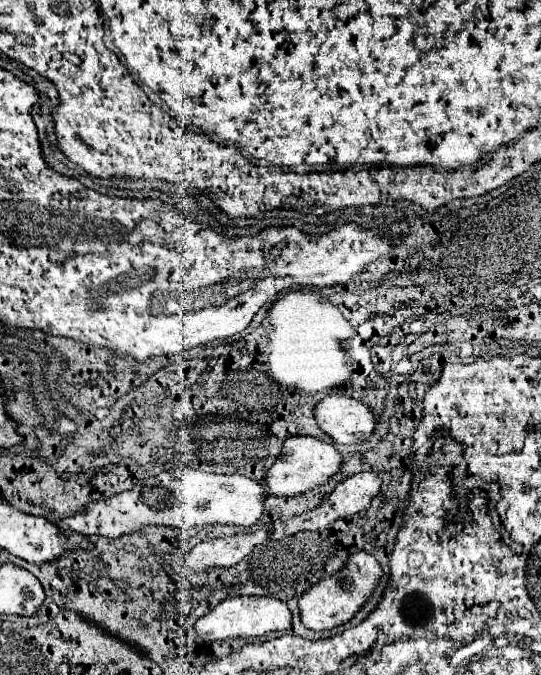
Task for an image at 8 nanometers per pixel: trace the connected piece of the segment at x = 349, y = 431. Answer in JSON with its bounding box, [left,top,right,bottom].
[314,393,376,445]

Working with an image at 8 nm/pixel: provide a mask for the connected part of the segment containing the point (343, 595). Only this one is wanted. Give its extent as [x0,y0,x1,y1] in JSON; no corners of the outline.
[298,551,382,631]

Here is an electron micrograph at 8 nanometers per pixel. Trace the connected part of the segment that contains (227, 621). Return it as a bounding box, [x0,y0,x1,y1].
[194,595,290,641]

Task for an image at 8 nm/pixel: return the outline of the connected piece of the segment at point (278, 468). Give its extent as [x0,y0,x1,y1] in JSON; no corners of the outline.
[264,437,342,497]

